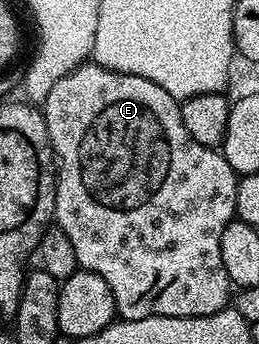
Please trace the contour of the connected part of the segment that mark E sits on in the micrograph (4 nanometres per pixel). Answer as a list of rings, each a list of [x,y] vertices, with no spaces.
[[[87,62],[69,72],[64,78],[60,78],[56,86],[52,86],[40,111],[46,117],[50,147],[54,149],[56,157],[53,219],[57,228],[68,234],[68,239],[76,250],[79,269],[100,274],[100,278],[108,282],[108,290],[112,290],[115,313],[124,320],[139,320],[149,316],[207,316],[227,307],[232,300],[232,285],[228,278],[228,270],[224,270],[220,238],[230,221],[235,219],[238,210],[240,177],[232,170],[232,166],[228,166],[221,151],[200,146],[200,142],[196,142],[196,138],[192,138],[188,130],[184,130],[179,101],[175,100],[172,94],[168,94],[168,90],[164,90],[148,78],[114,72],[102,68],[95,62]]]

